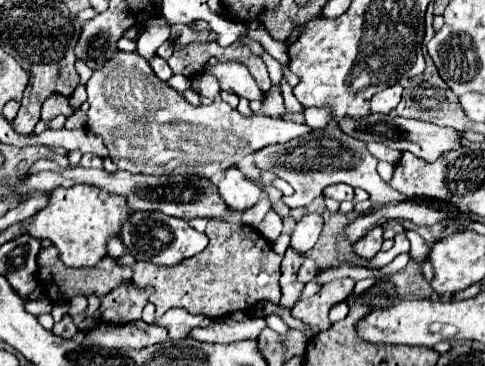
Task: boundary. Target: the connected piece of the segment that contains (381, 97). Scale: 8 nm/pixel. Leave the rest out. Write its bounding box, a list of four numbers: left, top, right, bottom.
[371,84,401,114]

